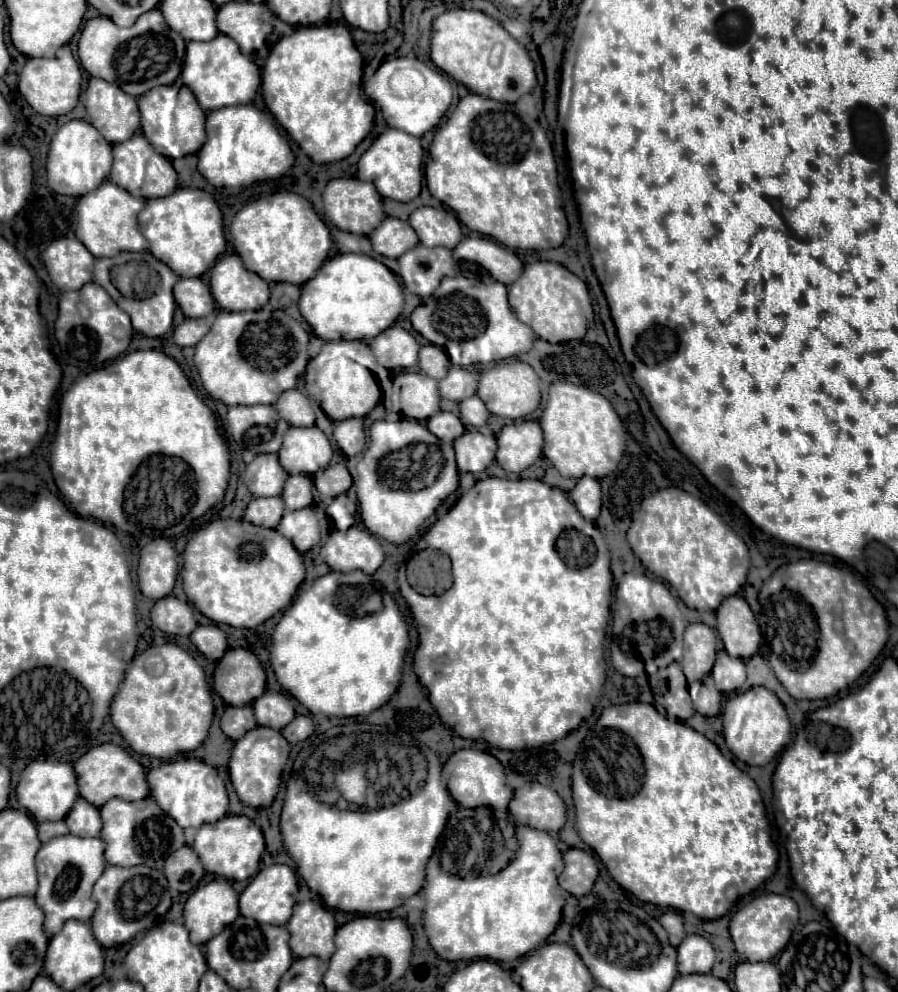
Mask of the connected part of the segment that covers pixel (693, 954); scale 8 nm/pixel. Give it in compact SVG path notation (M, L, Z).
M691 934L677 946L679 974L709 974L715 962L715 950L709 940L699 934Z

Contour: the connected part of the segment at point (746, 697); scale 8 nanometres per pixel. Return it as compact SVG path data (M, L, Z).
M755 686L747 692L731 696L723 706L723 736L727 748L745 764L765 766L769 764L787 744L789 740L789 718L781 704L781 700L767 688Z

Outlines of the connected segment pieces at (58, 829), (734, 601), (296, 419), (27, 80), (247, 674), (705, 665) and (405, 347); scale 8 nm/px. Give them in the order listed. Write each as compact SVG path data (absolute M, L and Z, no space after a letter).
M59 820L59 822L41 822L41 824L37 824L37 828L39 828L39 840L41 842L47 842L55 836L69 834L69 828L63 820Z
M729 596L717 608L717 632L729 656L751 658L761 644L759 624L741 596Z
M297 388L283 392L275 404L275 410L291 426L313 426L315 424L311 400L303 392L299 392Z
M69 46L59 48L55 58L29 58L19 76L19 92L23 94L27 104L43 116L59 116L71 112L79 100L79 88L81 88L81 70Z
M231 648L217 662L213 688L231 706L251 704L265 692L265 670L253 652Z
M701 622L689 624L685 630L685 656L683 672L691 680L701 680L707 676L715 662L715 632Z
M401 326L383 330L369 344L377 362L385 368L411 368L417 364L419 344L413 334Z

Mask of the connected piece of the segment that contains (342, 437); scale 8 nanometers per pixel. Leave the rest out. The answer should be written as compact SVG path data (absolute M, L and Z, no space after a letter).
M351 418L351 420L341 420L335 426L333 434L337 446L349 456L357 456L365 448L365 432L363 432L363 418Z

